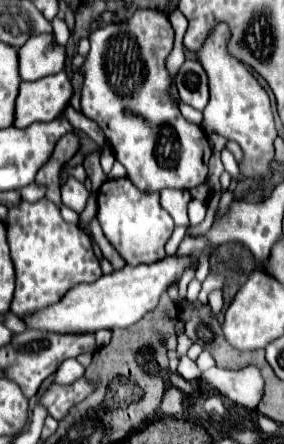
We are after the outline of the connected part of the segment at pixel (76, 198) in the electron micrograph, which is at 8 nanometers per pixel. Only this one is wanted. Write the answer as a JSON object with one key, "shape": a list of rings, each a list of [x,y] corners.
{"shape":[[[69,178],[69,180],[65,180],[65,184],[61,184],[61,200],[63,200],[63,204],[73,208],[77,214],[83,212],[87,198],[89,198],[89,192],[79,180]]]}

